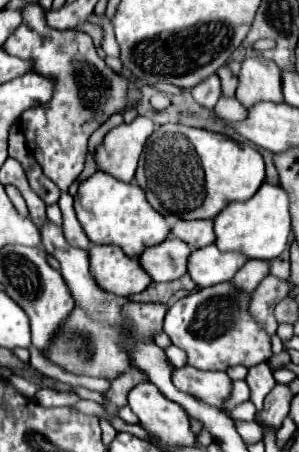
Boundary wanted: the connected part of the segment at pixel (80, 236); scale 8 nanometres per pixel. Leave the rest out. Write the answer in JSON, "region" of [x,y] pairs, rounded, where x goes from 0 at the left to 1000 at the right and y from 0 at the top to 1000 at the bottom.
{"region":[[[207,429],[207,434],[201,434],[201,465],[207,465],[207,482],[214,482],[207,509],[214,509],[221,535],[227,535],[234,544],[294,553],[294,549],[301,549],[301,531],[288,527],[274,500],[268,500],[261,487],[254,487],[254,473],[247,473],[247,460],[241,460],[241,434],[234,434],[234,429]]]}

